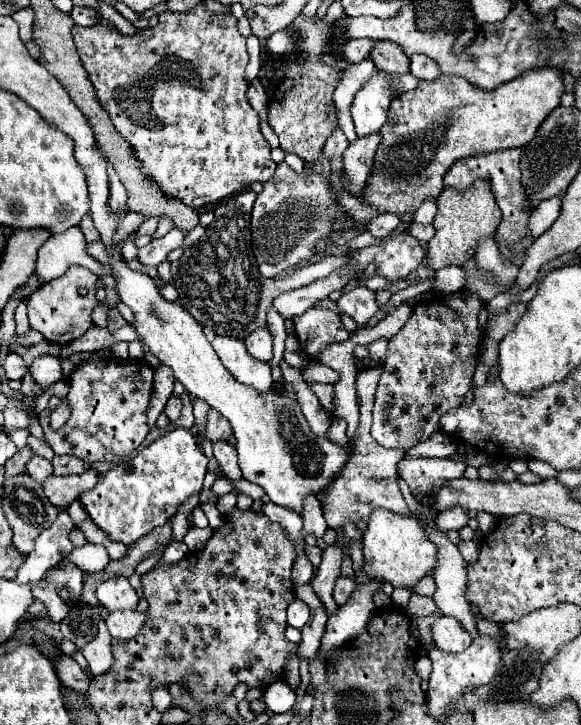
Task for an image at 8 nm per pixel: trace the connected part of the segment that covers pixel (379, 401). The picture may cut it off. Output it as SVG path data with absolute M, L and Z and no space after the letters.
M456 292L428 304L428 310L436 306L436 312L426 314L426 306L420 302L414 306L410 320L388 342L388 356L382 366L382 376L374 402L372 436L384 448L410 450L418 442L428 440L440 430L440 416L450 408L464 402L466 392L472 386L472 376L478 360L482 330L478 326L478 312L482 300L476 294Z

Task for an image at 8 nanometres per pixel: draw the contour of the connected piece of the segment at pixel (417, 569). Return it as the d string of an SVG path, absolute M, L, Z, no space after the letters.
M376 510L370 516L364 534L364 572L370 578L390 582L394 588L412 590L424 576L432 576L438 566L438 550L426 538L426 532L416 516L400 516L388 510Z

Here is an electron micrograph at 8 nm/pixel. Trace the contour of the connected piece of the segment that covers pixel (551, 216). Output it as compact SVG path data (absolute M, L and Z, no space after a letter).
M554 196L550 200L540 202L534 208L534 212L530 216L530 232L532 232L534 238L540 236L540 234L544 234L558 220L560 206L562 206L562 196Z

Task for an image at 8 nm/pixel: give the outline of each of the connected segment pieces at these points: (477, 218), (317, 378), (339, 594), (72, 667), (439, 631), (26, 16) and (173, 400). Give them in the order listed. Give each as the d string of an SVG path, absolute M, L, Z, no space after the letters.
M478 182L476 186L468 188L468 192L456 192L452 188L444 188L444 192L436 198L438 214L434 216L434 228L436 234L428 242L428 254L426 264L430 270L440 270L444 266L462 266L466 260L470 260L480 244L482 238L492 236L502 220L502 212L492 196L492 190L488 184Z
M316 360L308 362L302 376L304 376L306 382L324 382L324 384L336 384L340 380L340 374L336 370L332 370L326 364L320 364Z
M340 576L336 580L336 586L334 586L334 600L338 604L346 604L346 600L350 598L350 594L354 592L356 584L354 584L354 578L346 578L346 576Z
M60 656L60 660L56 662L56 674L66 688L72 688L82 694L88 692L88 686L92 682L92 676L84 672L70 656Z
M440 616L440 620L432 626L434 632L434 642L440 650L446 652L464 652L468 648L468 644L472 644L472 638L464 632L464 628L460 628L460 624L456 624L456 620Z
M22 8L20 12L14 12L12 18L20 26L20 40L28 42L32 38L32 24L34 24L34 12L32 12L32 8Z
M170 396L168 404L166 404L166 408L164 408L164 414L170 418L170 422L176 422L176 420L178 420L180 410L182 410L182 402L180 402L180 398Z

